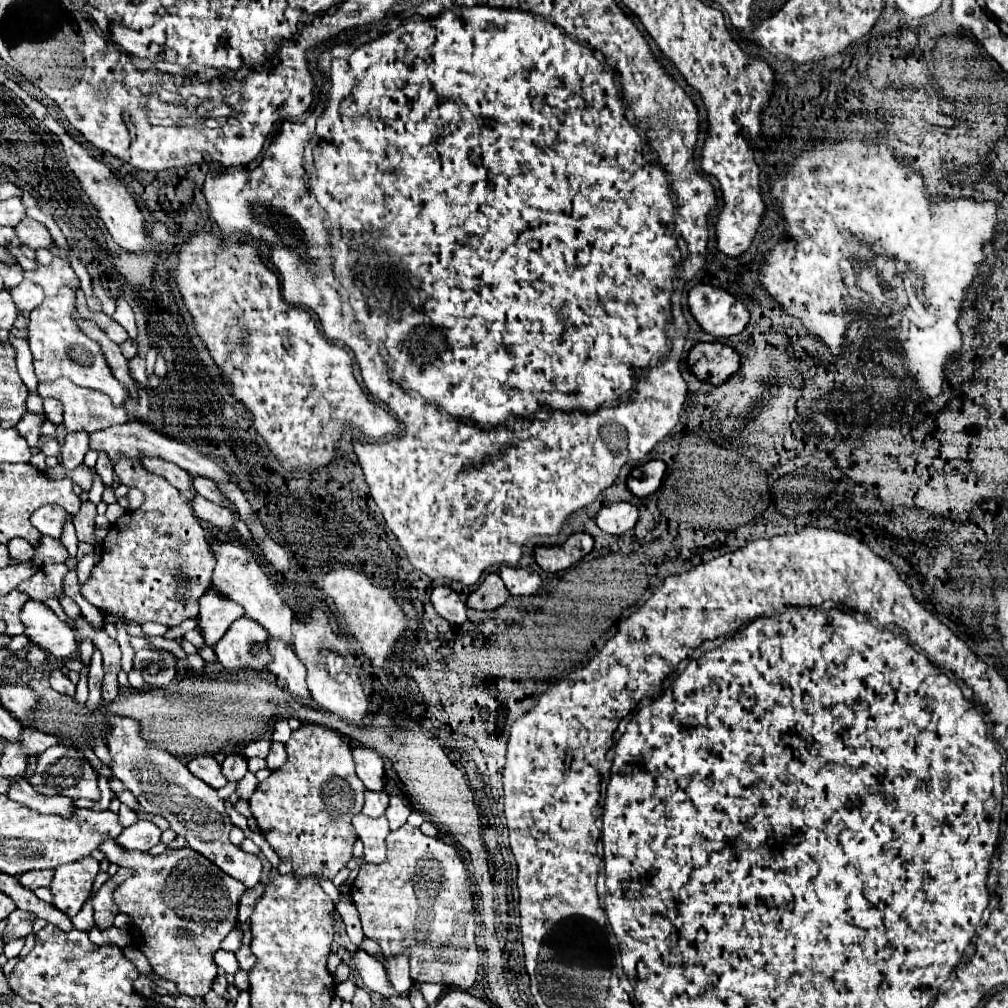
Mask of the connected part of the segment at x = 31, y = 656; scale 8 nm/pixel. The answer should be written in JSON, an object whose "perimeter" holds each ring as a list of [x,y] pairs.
{"perimeter":[[[30,646],[28,652],[26,652],[26,660],[32,664],[32,666],[40,666],[44,660],[46,660],[46,650],[38,648],[38,646]]]}

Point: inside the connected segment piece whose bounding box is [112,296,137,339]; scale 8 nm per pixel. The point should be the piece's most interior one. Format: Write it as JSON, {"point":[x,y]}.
{"point":[124,315]}

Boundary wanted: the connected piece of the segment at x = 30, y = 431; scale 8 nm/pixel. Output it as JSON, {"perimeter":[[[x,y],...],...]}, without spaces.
{"perimeter":[[[26,412],[22,416],[22,420],[16,424],[18,434],[28,442],[30,448],[38,444],[38,440],[40,440],[40,426],[42,426],[44,420],[46,420],[44,414],[30,414],[30,412]]]}

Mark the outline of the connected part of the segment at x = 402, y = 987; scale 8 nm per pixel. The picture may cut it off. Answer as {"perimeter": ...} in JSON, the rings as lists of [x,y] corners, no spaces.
{"perimeter":[[[396,954],[396,956],[380,958],[392,986],[396,988],[396,992],[408,992],[412,986],[412,980],[408,976],[408,960],[410,960],[408,954]]]}

